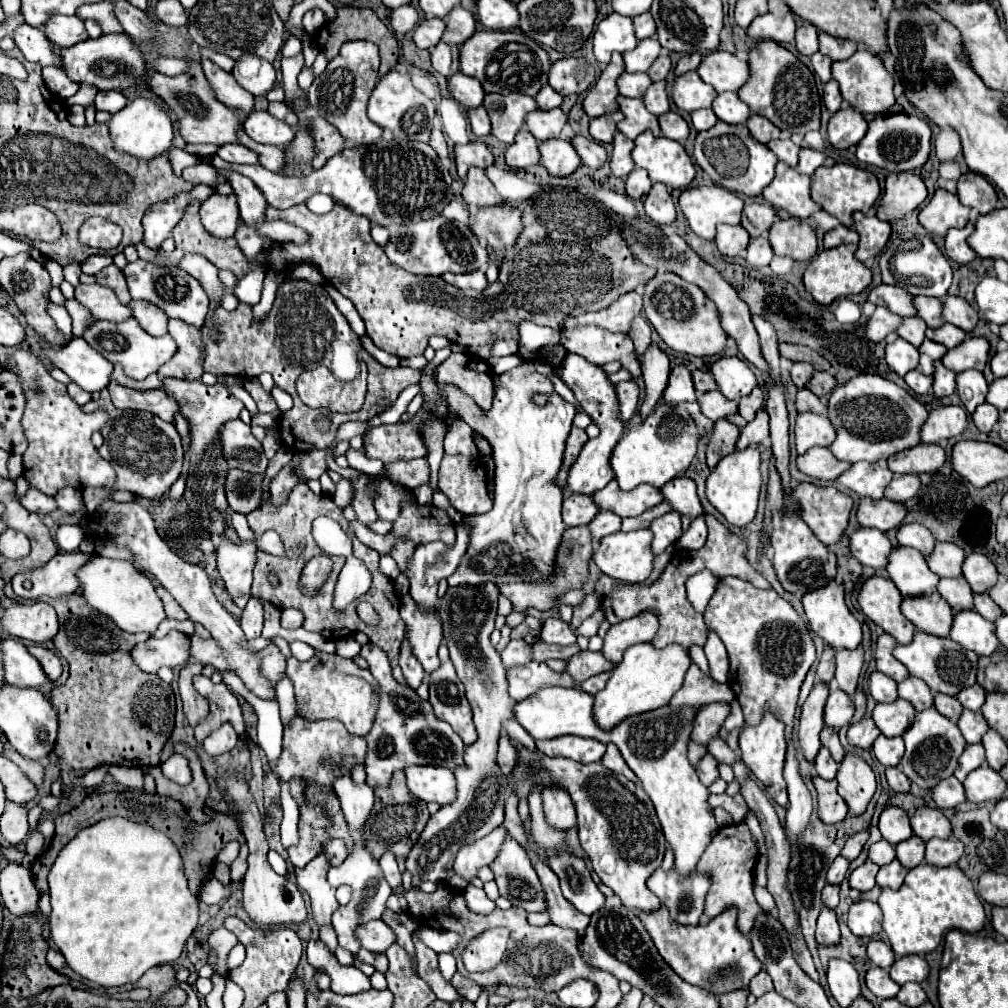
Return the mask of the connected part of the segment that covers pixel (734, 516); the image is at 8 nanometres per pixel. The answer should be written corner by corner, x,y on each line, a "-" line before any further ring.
745,448
735,450
721,458
721,462
711,470
707,478
707,500
725,516
725,520
733,526
745,526
755,518
757,500
761,490
761,472
759,472
759,450

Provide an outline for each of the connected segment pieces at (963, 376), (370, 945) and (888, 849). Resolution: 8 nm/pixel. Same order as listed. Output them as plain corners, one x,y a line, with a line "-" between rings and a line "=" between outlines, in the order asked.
965,370
957,374
957,392
963,406
971,414
979,404
985,402
987,382
979,370
=
373,920
357,926
355,938
361,942
361,948
369,952
385,952
395,942
393,930
383,920
=
879,840
869,846
869,860
883,866
895,860
895,846
891,846
887,840

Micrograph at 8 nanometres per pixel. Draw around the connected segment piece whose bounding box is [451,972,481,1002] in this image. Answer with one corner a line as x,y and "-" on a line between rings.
455,972
453,980
451,980
451,986
453,986
463,998
467,998
467,1000
471,1000
471,1002
475,1002
475,1000
479,998
479,994
481,994
481,988
479,988
473,980
461,976
459,972

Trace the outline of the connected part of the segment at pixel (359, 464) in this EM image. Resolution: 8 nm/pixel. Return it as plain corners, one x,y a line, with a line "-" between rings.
349,448
347,450
347,460
349,460
349,466
363,472
363,474
371,474
371,476
377,476
381,470
383,470
383,464
379,460
373,460
365,454
365,450
355,450
355,448

